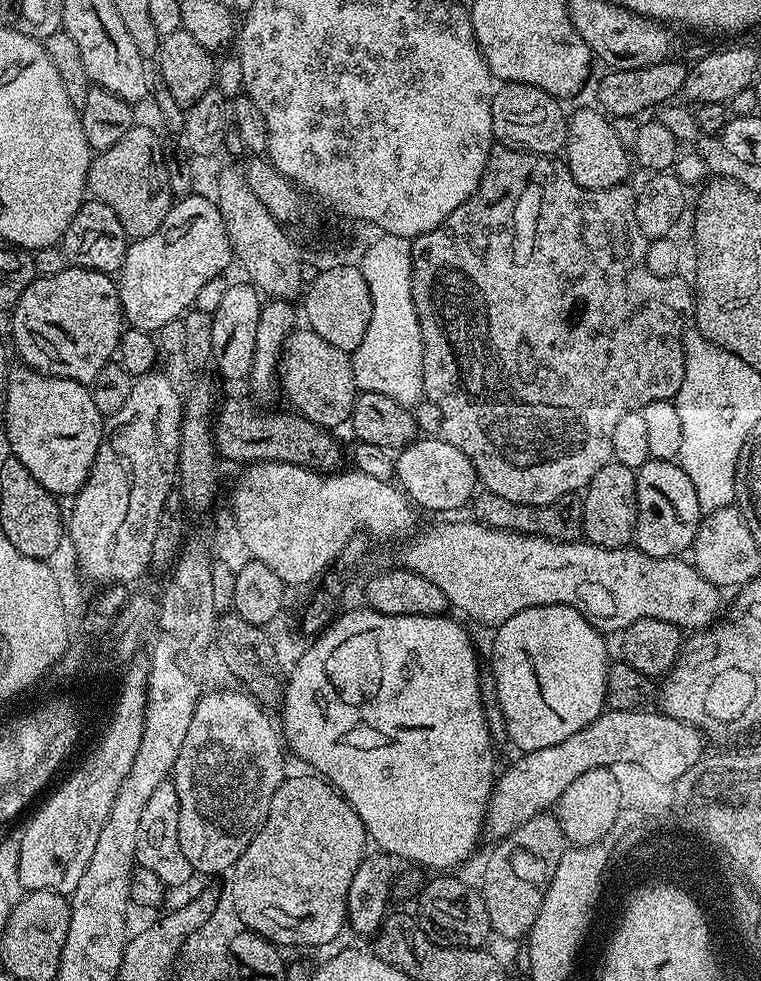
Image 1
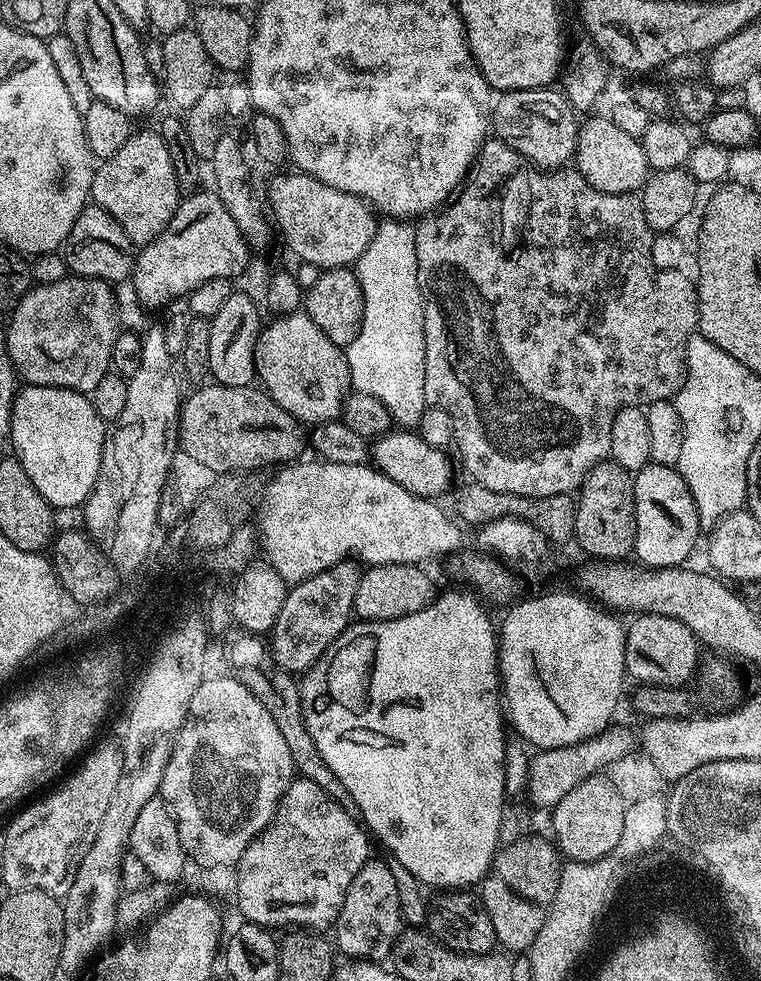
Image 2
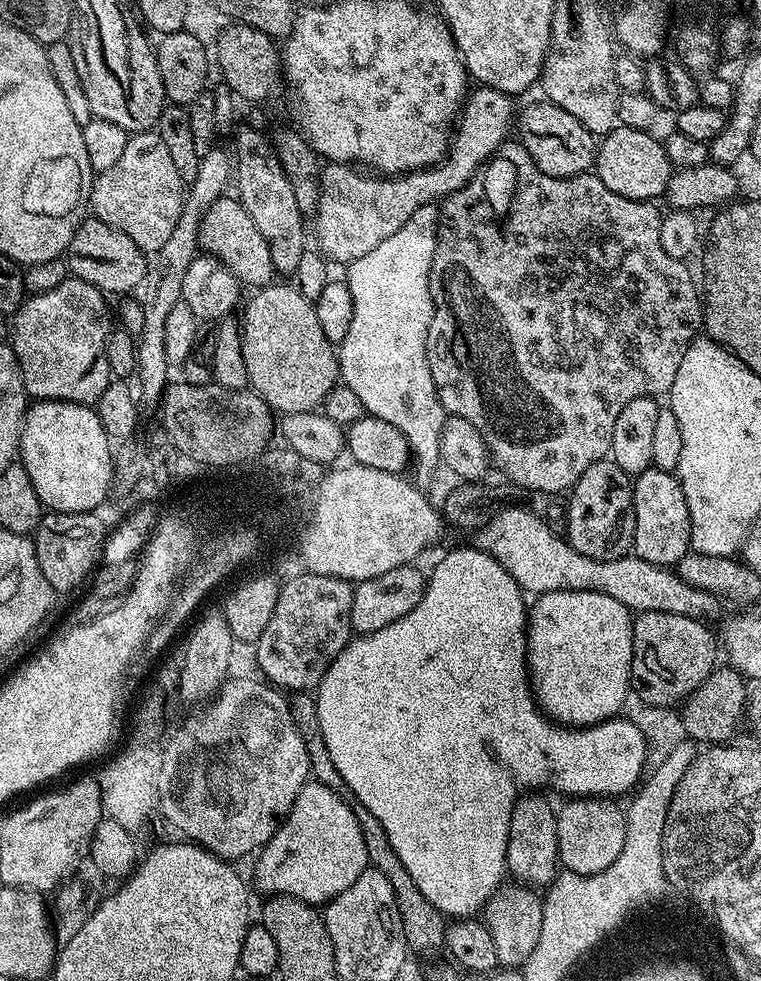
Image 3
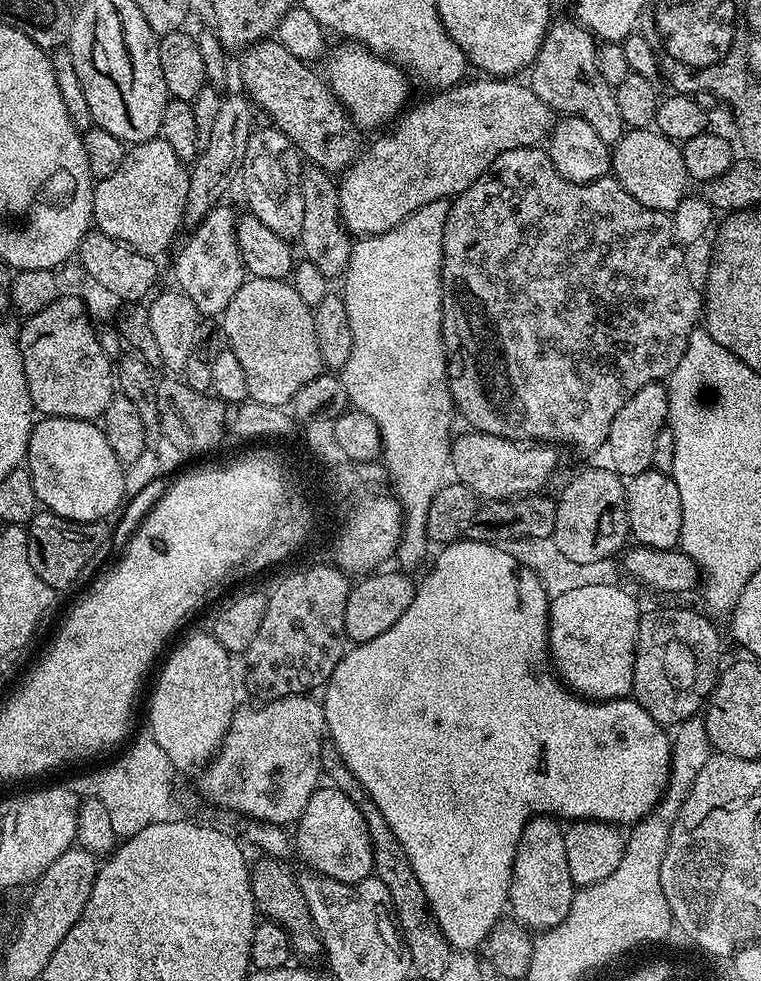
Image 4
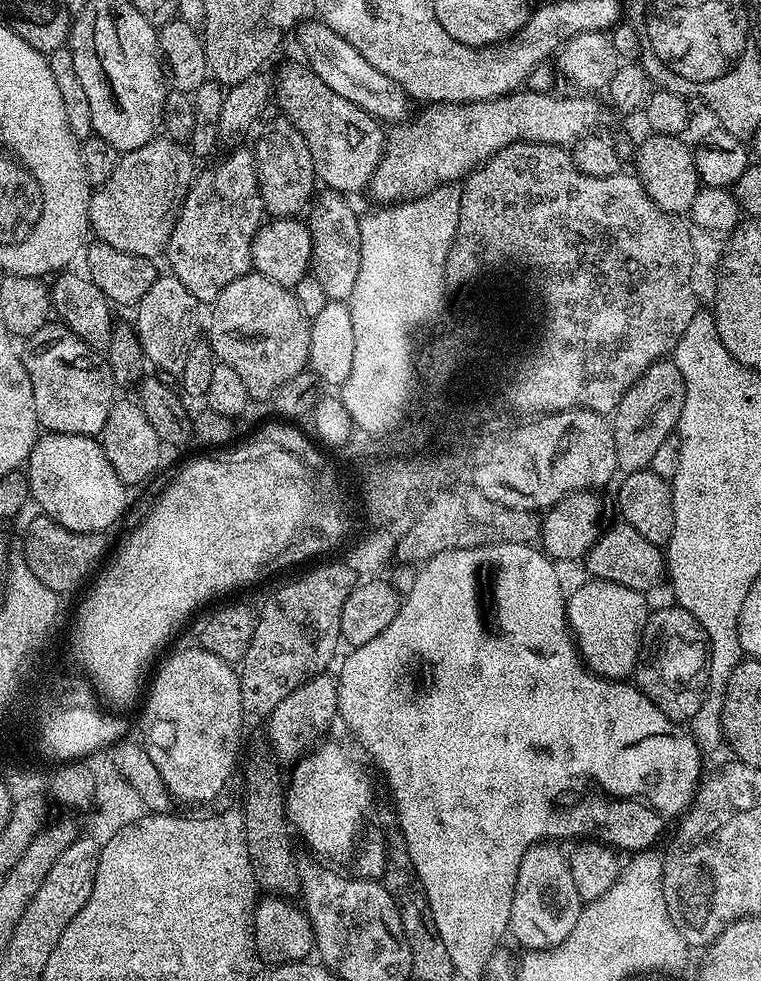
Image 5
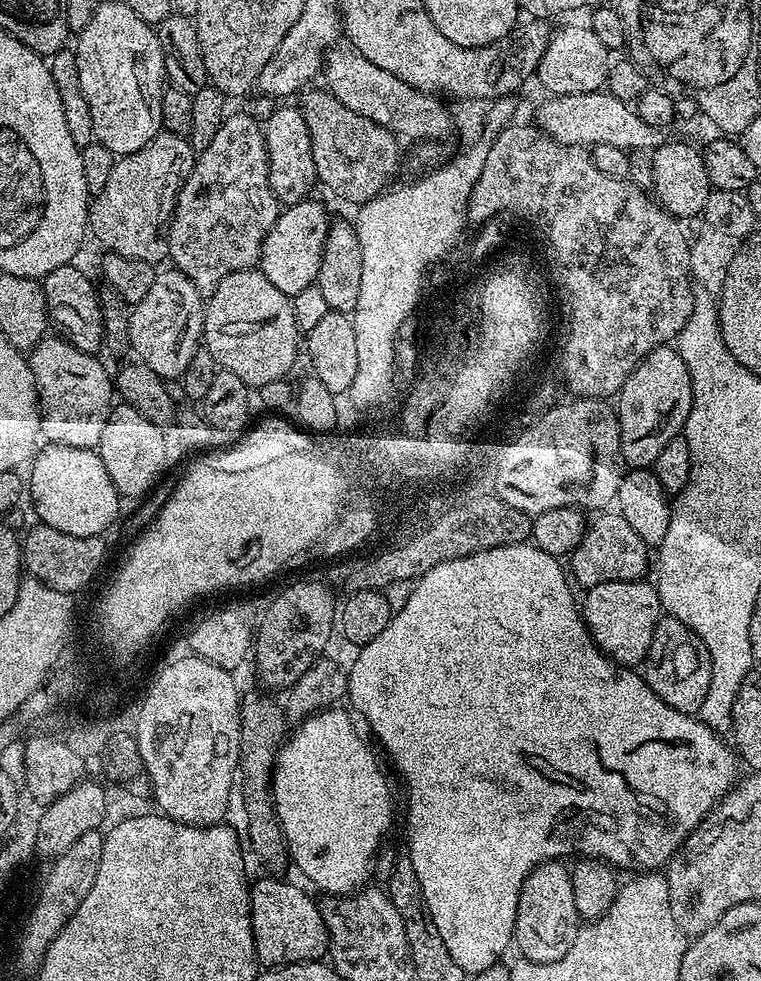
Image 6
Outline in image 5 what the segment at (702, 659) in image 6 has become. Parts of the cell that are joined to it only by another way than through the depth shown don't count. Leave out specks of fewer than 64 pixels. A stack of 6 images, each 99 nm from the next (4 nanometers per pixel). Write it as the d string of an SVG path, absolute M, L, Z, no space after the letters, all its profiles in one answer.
M674 604L653 609L643 630L634 682L672 721L690 722L707 691L708 653L708 635L689 611Z

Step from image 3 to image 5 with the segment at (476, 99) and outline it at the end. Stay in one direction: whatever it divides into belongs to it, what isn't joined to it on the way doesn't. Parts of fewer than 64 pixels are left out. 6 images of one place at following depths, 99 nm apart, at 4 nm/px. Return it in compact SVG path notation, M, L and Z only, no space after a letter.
M517 90L509 94L509 96L499 96L493 100L483 100L482 102L470 102L469 104L430 104L421 107L421 112L416 117L405 119L403 122L397 123L393 132L387 133L384 142L384 153L380 156L378 166L372 175L372 182L370 185L370 193L380 206L391 206L393 204L404 204L408 200L417 200L426 194L430 194L436 188L441 188L444 184L456 184L463 181L465 177L476 171L481 164L486 163L487 160L494 154L501 152L507 144L559 144L561 146L575 145L576 141L581 140L583 136L589 135L593 131L592 128L596 124L596 104L595 99L589 98L584 94L576 94L580 96L552 96L547 91L534 92L531 90Z

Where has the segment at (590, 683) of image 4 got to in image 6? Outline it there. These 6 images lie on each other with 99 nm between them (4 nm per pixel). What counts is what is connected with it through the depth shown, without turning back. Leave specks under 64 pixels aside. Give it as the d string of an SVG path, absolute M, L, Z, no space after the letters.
M647 579L630 581L608 581L601 585L595 585L584 592L582 596L582 615L585 624L588 625L590 634L596 639L596 645L605 656L609 656L613 662L625 666L640 666L648 658L648 651L654 640L655 627L658 626L662 617L662 605L660 602L660 591L656 589L655 583Z

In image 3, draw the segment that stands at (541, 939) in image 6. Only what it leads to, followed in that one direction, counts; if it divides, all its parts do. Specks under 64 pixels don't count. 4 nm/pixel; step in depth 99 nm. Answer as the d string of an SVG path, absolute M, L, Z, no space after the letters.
M524 794L517 800L510 814L510 834L506 846L507 871L513 881L532 890L544 890L558 875L557 809L551 808L540 794Z

